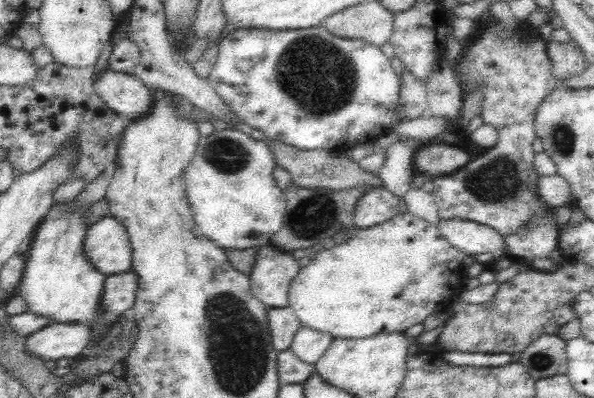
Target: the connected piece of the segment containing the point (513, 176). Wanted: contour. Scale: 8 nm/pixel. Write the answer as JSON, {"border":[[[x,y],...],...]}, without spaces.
{"border":[[[496,22],[491,24],[491,26],[487,26],[487,28],[483,28],[481,30],[481,34],[477,36],[477,40],[471,44],[467,49],[463,50],[463,54],[461,54],[461,59],[459,60],[459,65],[457,66],[457,74],[458,80],[460,80],[460,85],[463,92],[472,91],[481,81],[483,81],[483,95],[485,95],[485,100],[483,100],[483,110],[481,110],[480,114],[484,116],[484,122],[490,125],[493,125],[498,132],[498,141],[489,149],[487,152],[482,154],[480,157],[475,158],[475,160],[471,160],[465,165],[465,168],[460,168],[458,171],[454,173],[437,176],[433,178],[434,181],[434,190],[432,192],[433,199],[435,200],[435,204],[437,204],[437,211],[441,221],[471,221],[477,222],[477,225],[489,226],[494,230],[497,230],[499,234],[503,237],[517,235],[528,223],[531,223],[536,217],[547,217],[548,215],[553,215],[553,208],[549,207],[542,199],[541,195],[539,195],[539,176],[537,173],[537,169],[535,169],[535,163],[533,163],[533,158],[535,158],[535,150],[533,149],[533,140],[536,138],[536,132],[534,131],[533,126],[533,115],[536,111],[536,106],[541,102],[541,99],[549,94],[549,91],[552,91],[554,88],[559,86],[559,81],[553,78],[552,72],[549,70],[548,58],[546,57],[546,42],[541,40],[541,37],[536,34],[535,30],[527,30],[522,24],[522,30],[518,33],[515,31],[502,31],[497,25]]]}

